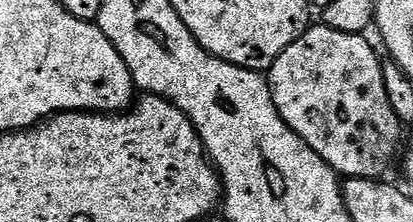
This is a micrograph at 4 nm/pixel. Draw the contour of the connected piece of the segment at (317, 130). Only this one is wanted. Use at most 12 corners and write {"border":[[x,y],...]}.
{"border":[[324,25],[270,62],[280,122],[343,178],[376,180],[373,53]]}

